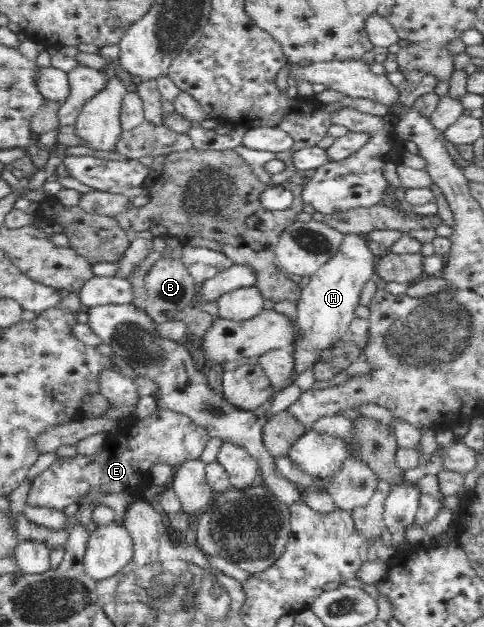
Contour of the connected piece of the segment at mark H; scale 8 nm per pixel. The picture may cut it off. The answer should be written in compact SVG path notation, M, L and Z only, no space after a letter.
M369 233L344 235L337 256L322 266L314 277L310 277L310 283L302 288L296 302L300 341L290 347L295 360L294 381L306 368L321 361L318 352L332 348L348 332L352 320L356 318L354 310L360 305L362 290L375 273L377 258L369 249L370 239Z

